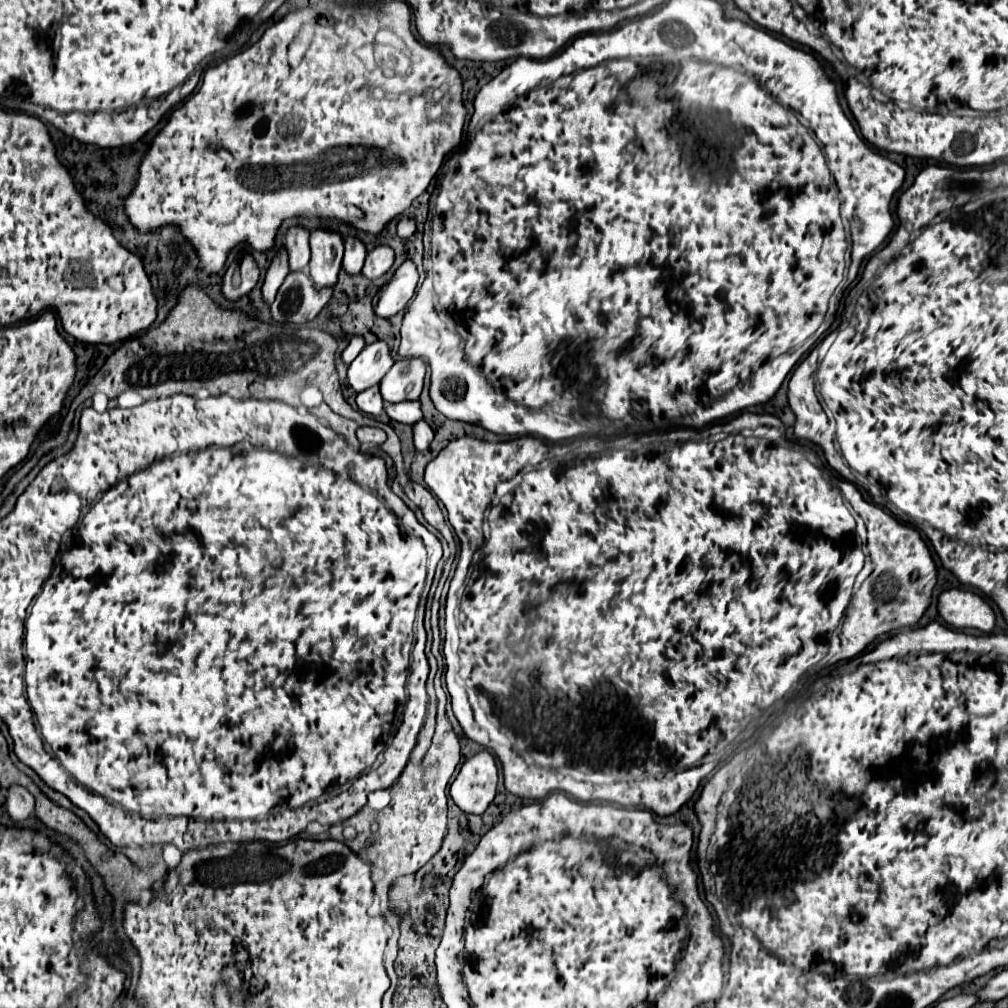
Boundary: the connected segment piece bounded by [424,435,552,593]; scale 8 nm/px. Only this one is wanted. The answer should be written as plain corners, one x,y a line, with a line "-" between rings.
530,435
514,437
498,443
462,437
462,439
448,443
448,447
444,447
438,453
438,457
434,457
428,463
424,481
428,489
448,509
448,521
460,539
460,559
458,559
458,567
450,583
450,593
456,593
463,586
472,555
476,553
476,549
480,549
484,511
491,504
496,485
502,479
504,481
512,479
526,465
540,465
546,457
550,457
552,447
544,443
541,439

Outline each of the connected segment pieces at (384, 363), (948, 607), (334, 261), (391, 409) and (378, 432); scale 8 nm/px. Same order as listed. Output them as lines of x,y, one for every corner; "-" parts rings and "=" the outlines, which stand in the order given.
376,341
372,345
366,345
362,353
350,363
348,369
348,385
360,393
368,387
374,387
380,383
380,379
388,373
388,369
394,365
394,359
390,357
388,345
384,341
=
948,589
938,597
940,617
956,629
980,629
984,633
994,629
994,611
974,591
968,589
=
314,229
310,233
310,277
316,287
332,287
342,267
344,239
336,231
=
402,401
402,403
392,403
386,407
386,413
390,419
398,423
408,423
414,425
416,421
422,419
420,411
420,401
=
358,427
356,431
358,441
360,443
374,443
374,445
382,445
386,441
386,433
378,427

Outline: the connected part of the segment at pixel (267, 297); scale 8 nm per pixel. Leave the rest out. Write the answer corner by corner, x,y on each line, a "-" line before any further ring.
278,249
276,257
272,259
268,271
266,271
266,281
264,281
264,287
262,287
262,295
264,295
264,301
266,303
272,303
282,281
286,279
286,275
290,273
290,265
288,265
288,253
286,249

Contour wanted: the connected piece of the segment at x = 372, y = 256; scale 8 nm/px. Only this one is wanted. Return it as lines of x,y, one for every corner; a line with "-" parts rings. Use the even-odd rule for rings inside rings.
378,245
378,247
374,247
368,253
362,273
368,279
378,279
378,277
382,277
392,267
392,263
394,263
394,251
392,251
392,247

